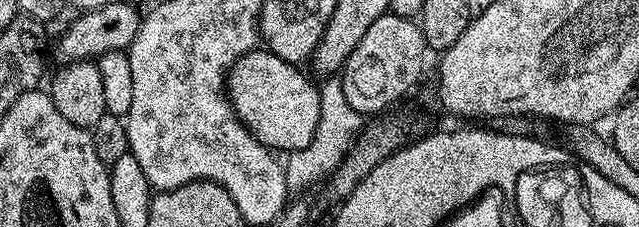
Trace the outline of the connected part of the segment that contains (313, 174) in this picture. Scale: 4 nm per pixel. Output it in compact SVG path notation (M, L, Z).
M326 78L319 87L320 115L319 124L316 125L315 135L310 145L304 149L290 152L285 159L285 176L287 177L290 192L297 193L321 177L326 178L336 170L338 164L345 158L346 152L356 138L358 131L364 126L365 119L357 110L353 109L343 94L343 87L340 78Z

